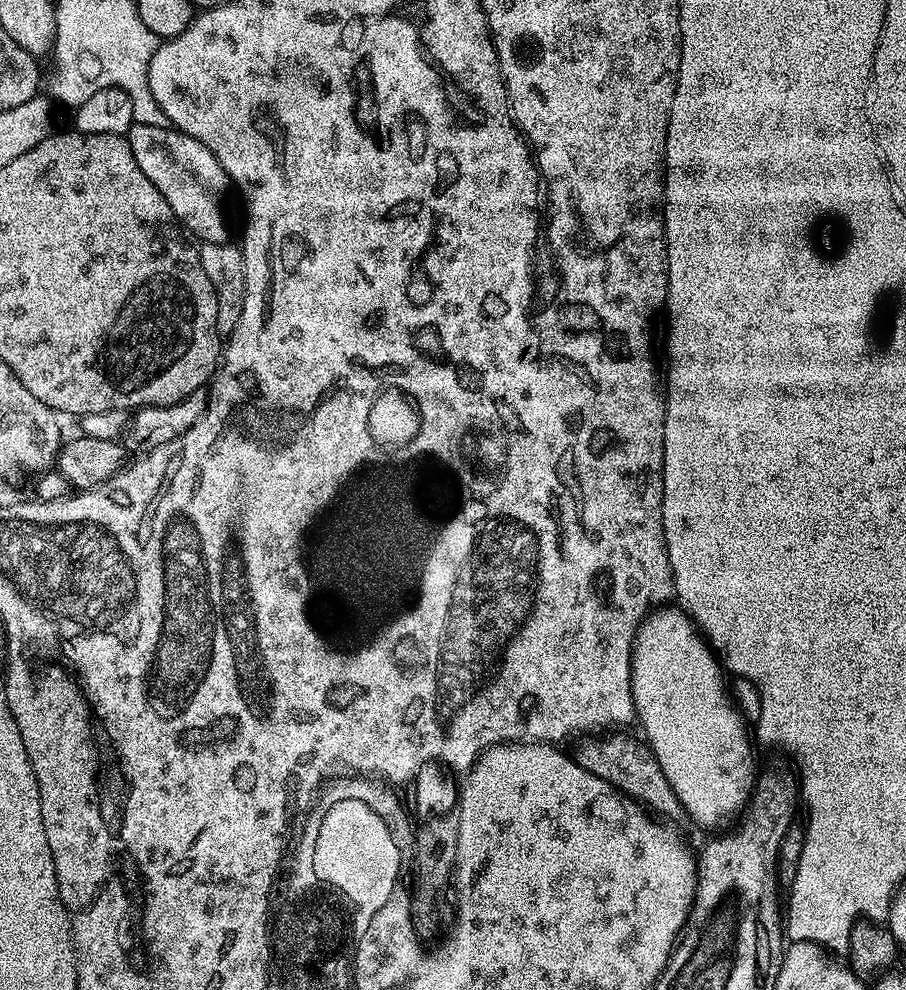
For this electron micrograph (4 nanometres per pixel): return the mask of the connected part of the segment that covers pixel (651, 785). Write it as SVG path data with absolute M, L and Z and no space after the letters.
M610 734L606 740L586 745L580 753L575 753L575 760L586 770L598 774L598 778L610 782L617 792L623 792L628 799L635 800L649 813L660 818L669 816L672 820L683 817L684 807L678 802L674 790L670 790L670 782L666 782L666 774L662 774L662 766L658 766L652 749L639 739L636 741L632 736L620 735L624 734Z

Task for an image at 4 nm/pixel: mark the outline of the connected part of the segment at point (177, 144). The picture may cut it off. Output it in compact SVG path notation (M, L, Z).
M133 123L131 127L126 135L130 150L134 150L134 158L138 158L138 166L142 166L142 174L146 174L146 178L158 186L162 198L170 202L170 210L174 210L181 225L197 241L225 243L229 236L224 203L228 200L230 181L226 170L222 170L219 156L206 150L202 142L190 138L187 132L177 132L171 126L163 128Z

